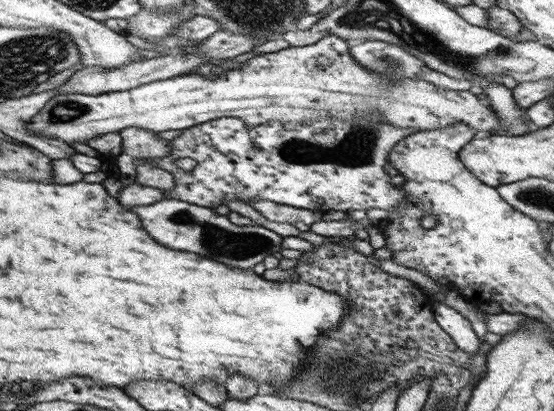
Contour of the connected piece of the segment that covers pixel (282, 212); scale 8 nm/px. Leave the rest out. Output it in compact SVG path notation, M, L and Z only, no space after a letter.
M242 200L272 222L303 222L306 226L320 221L322 212L289 207L268 200Z

